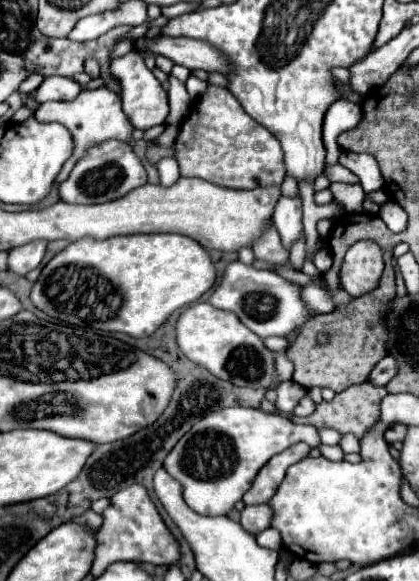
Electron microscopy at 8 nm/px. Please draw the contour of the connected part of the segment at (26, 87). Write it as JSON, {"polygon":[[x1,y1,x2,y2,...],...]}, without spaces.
{"polygon":[[31,74,27,80,21,82,19,92,23,92,23,94,31,94,31,92,35,92,35,90,39,88,41,82,43,82,43,76,39,76,39,74]]}

